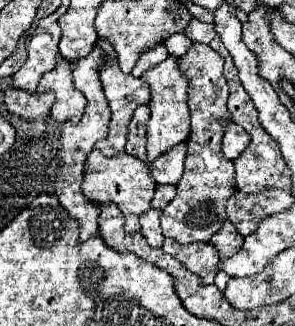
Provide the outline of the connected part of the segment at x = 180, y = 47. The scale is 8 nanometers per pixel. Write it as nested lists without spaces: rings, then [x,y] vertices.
[[[175,33],[175,35],[171,35],[171,37],[165,41],[165,47],[167,47],[169,55],[181,57],[183,53],[187,53],[187,49],[191,47],[191,43],[193,43],[193,41],[191,41],[185,33]]]

